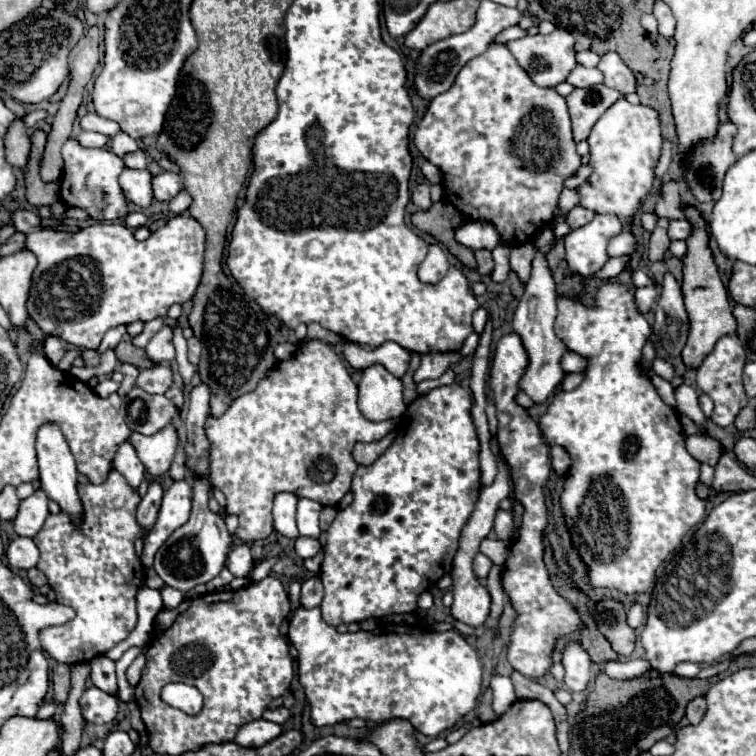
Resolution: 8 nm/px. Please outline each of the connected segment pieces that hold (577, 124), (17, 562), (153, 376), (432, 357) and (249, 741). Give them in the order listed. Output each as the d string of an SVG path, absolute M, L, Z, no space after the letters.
M600 84L594 90L574 88L574 92L566 98L570 118L572 118L574 140L576 142L586 140L592 126L598 122L598 118L620 98L622 94L614 88L608 88L606 84Z
M14 538L6 550L6 558L10 568L28 570L38 562L38 548L30 538Z
M158 364L146 370L140 370L136 386L148 394L164 394L172 386L172 370L168 364Z
M458 352L448 354L422 354L420 368L414 374L414 382L422 382L426 378L440 378L452 364L458 364L464 356Z
M260 718L260 720L254 720L254 722L244 724L244 726L238 730L234 742L236 742L238 746L244 746L244 748L260 748L260 746L268 744L270 740L278 738L280 734L282 734L282 730L280 730L278 724Z

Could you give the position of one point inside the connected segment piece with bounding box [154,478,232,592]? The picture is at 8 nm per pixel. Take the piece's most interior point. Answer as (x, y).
(194, 554)

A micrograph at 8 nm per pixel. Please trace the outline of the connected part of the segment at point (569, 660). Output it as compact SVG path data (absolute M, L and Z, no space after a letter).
M568 644L564 650L564 658L562 664L566 668L566 676L564 682L572 692L584 692L590 686L590 678L592 678L592 662L588 652L580 646L580 644Z

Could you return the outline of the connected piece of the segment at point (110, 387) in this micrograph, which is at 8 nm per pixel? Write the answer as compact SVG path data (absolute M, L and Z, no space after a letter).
M102 378L98 384L96 384L96 394L100 394L102 398L106 398L110 392L114 394L118 390L118 384L112 380L112 378Z

